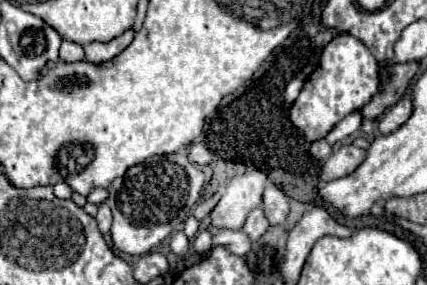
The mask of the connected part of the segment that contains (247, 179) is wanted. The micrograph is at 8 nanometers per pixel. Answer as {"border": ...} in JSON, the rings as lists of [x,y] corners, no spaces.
{"border":[[[249,168],[245,174],[239,174],[229,180],[225,196],[221,196],[219,204],[211,210],[211,226],[213,228],[243,228],[247,214],[261,204],[261,192],[267,184],[267,176]]]}

